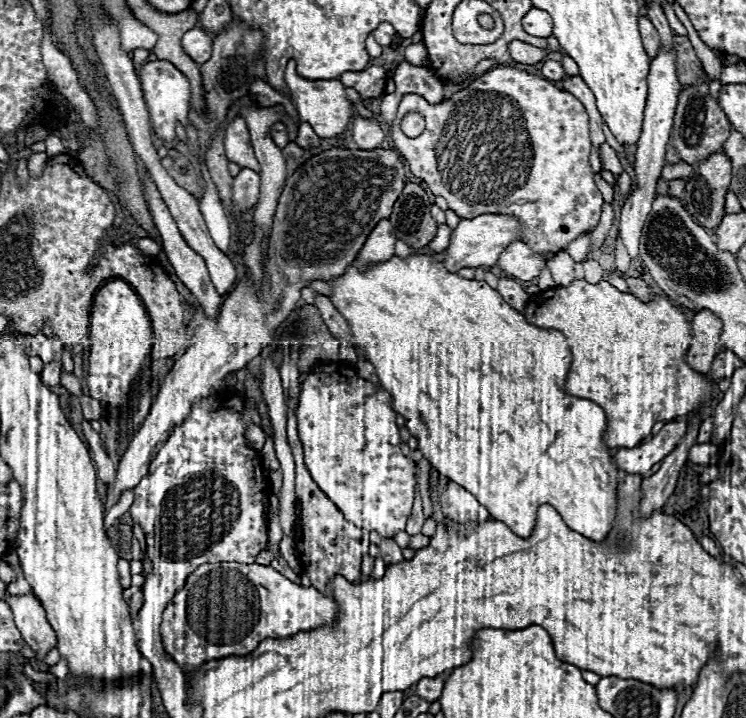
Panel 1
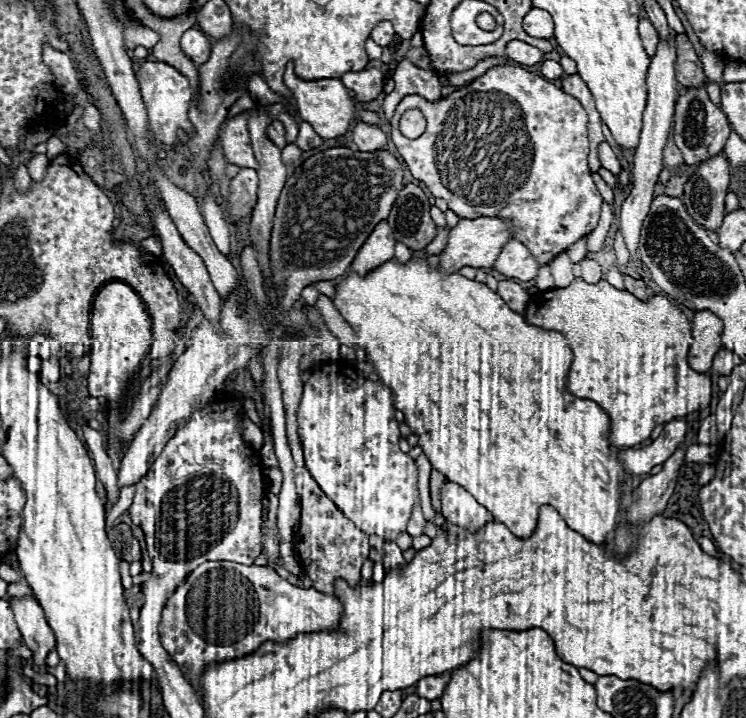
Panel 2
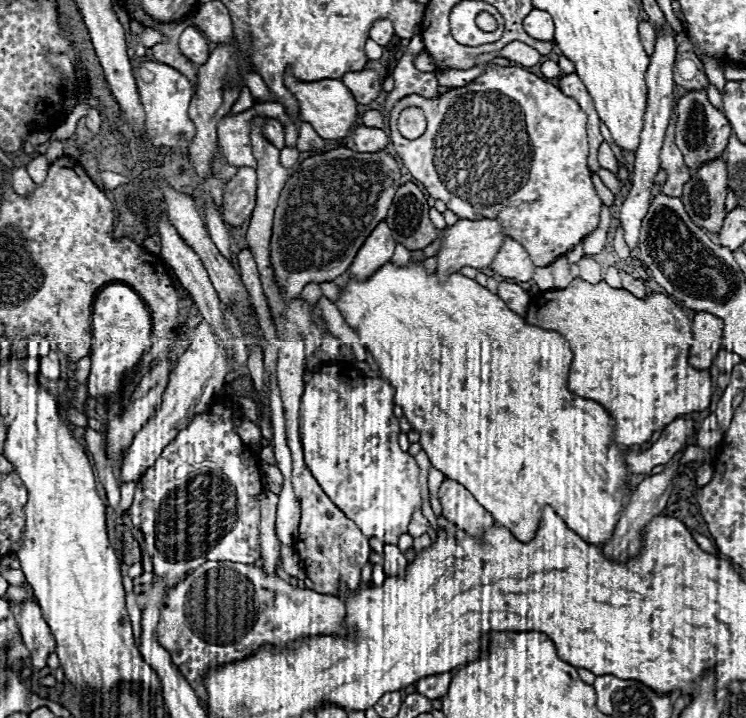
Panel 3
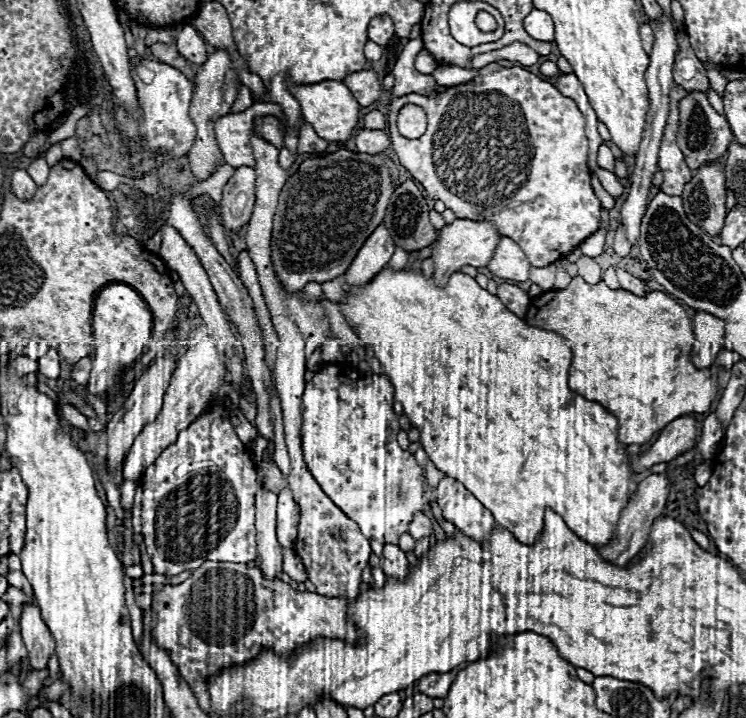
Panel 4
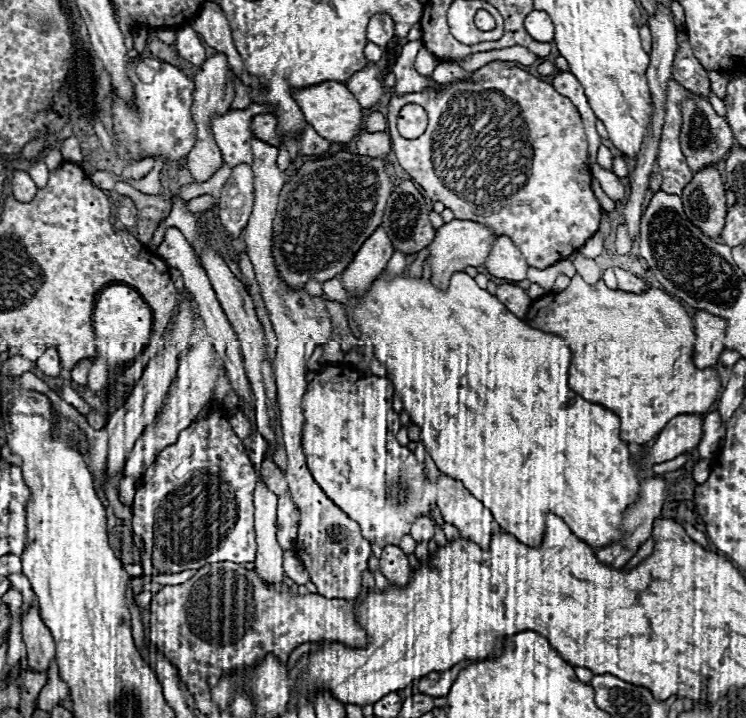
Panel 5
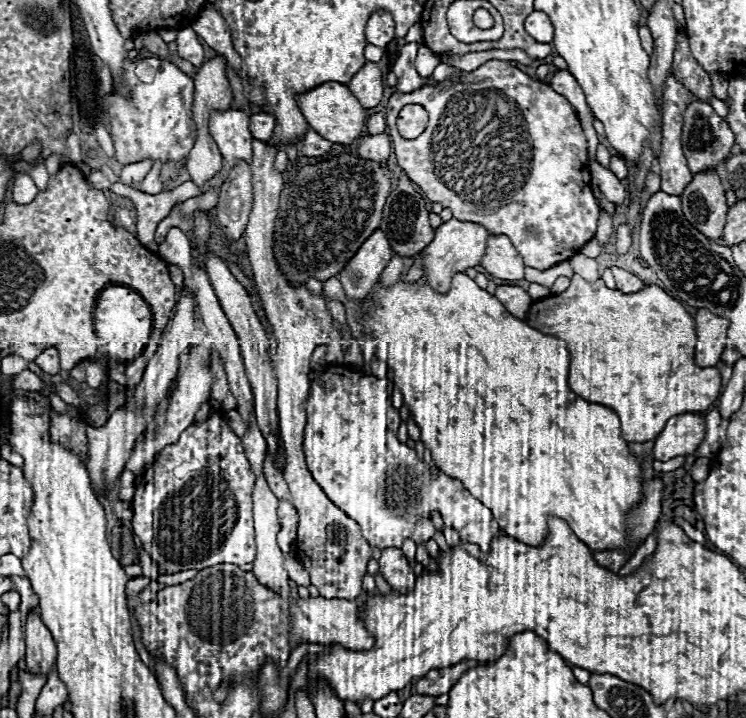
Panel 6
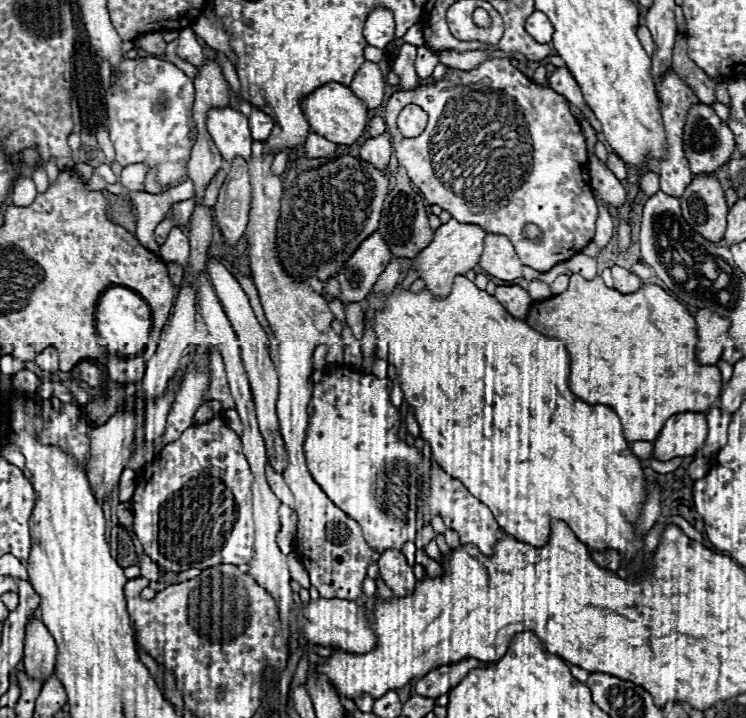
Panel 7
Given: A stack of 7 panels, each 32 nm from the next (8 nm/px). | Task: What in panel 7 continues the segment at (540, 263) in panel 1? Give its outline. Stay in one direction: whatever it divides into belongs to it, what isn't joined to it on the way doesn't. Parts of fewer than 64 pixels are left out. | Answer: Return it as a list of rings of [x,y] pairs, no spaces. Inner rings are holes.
[[[486,234],[480,268],[500,280],[516,280],[522,276],[522,262],[518,260],[510,240],[502,234]]]

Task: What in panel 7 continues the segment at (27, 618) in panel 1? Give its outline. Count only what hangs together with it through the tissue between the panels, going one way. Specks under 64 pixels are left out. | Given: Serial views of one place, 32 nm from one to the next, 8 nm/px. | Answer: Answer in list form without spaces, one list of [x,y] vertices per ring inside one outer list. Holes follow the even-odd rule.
[[[32,618],[26,626],[26,648],[24,648],[24,672],[34,680],[48,680],[56,668],[56,644],[46,626]]]

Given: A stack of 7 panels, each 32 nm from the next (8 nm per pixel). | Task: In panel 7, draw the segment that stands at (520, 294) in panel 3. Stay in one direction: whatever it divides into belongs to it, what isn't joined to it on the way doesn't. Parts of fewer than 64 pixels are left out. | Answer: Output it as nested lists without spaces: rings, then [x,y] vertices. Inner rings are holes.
[[[498,286],[494,296],[514,318],[518,318],[518,320],[526,318],[526,312],[532,304],[532,298],[528,296],[528,292],[524,288],[520,288],[520,286]]]

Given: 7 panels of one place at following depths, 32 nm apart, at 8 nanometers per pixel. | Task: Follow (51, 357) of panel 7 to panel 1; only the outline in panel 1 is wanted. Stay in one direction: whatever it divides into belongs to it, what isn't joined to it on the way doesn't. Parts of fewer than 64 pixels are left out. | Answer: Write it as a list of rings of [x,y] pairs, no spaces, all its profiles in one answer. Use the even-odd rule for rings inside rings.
[[[52,360],[52,362],[44,364],[44,370],[40,372],[40,376],[42,376],[42,382],[48,386],[60,384],[60,362]]]

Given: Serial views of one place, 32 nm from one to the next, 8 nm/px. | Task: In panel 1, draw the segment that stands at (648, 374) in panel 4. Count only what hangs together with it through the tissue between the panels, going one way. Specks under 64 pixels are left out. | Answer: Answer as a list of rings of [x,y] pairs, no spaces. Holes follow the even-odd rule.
[[[574,280],[568,288],[550,288],[530,296],[524,316],[538,328],[560,332],[572,350],[572,366],[564,384],[564,390],[572,396],[586,398],[604,408],[608,416],[608,430],[604,440],[610,448],[634,448],[650,436],[656,422],[670,422],[678,416],[686,416],[710,400],[712,384],[704,374],[693,371],[686,363],[686,352],[692,344],[690,322],[672,306],[664,296],[656,296],[650,302],[640,302],[628,292],[616,290],[606,280],[588,284]]]

